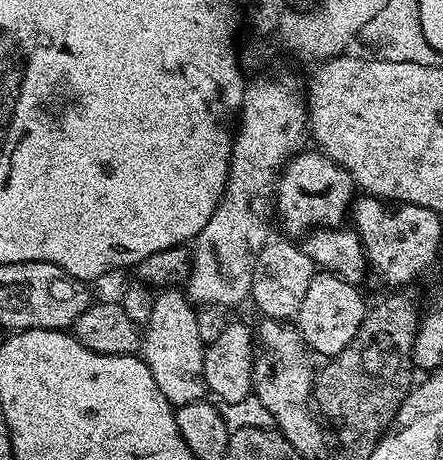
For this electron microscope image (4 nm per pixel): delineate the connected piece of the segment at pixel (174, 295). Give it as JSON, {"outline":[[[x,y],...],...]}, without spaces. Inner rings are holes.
{"outline":[[[166,288],[156,294],[152,316],[143,325],[141,357],[144,366],[153,374],[158,391],[165,394],[165,399],[174,407],[202,402],[208,392],[204,375],[206,342],[194,310],[194,304],[182,290]]]}

